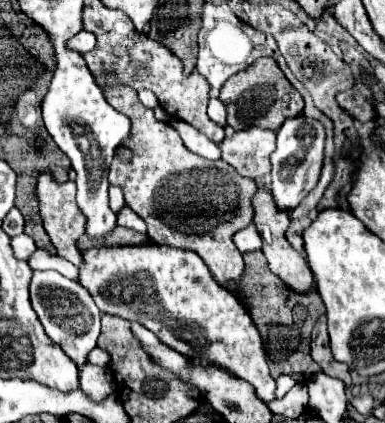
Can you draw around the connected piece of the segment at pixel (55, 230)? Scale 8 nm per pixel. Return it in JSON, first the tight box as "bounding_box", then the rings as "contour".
{"bounding_box":[36,174,86,266],"contour":[[[42,174],[38,178],[36,192],[38,192],[38,200],[40,200],[40,214],[44,220],[44,228],[50,236],[50,242],[58,250],[58,256],[66,258],[74,266],[82,266],[84,256],[82,256],[82,250],[78,248],[78,238],[84,234],[86,220],[84,220],[84,214],[76,206],[76,184],[74,182],[56,184],[48,174]]]}

